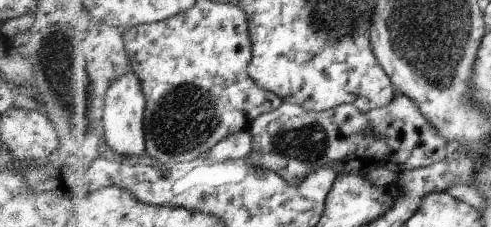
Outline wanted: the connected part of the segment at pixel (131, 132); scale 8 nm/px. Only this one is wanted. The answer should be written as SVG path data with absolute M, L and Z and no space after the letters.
M133 68L126 76L113 80L114 86L106 96L105 112L105 134L109 151L122 156L139 156L148 152L148 140L146 134L146 115L148 99L140 76L133 71Z

